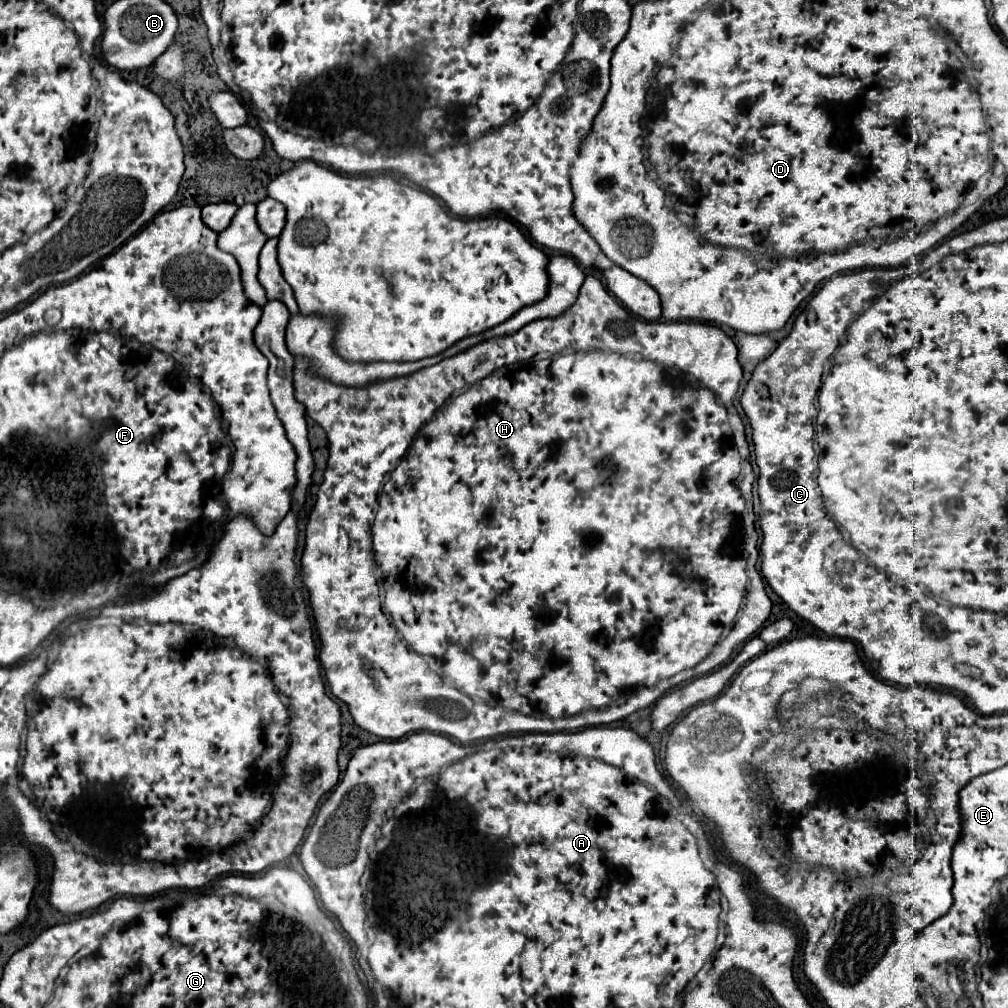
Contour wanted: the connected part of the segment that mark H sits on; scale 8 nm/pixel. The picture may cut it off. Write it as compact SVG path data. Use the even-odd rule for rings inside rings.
M588 275L588 277L586 277L586 281L584 281L584 285L582 285L582 289L580 289L580 295L578 295L578 299L576 299L576 303L574 303L574 305L572 305L572 307L570 307L570 309L568 309L568 311L564 311L564 313L562 313L562 315L560 315L560 317L554 317L554 319L538 319L538 321L532 321L532 323L528 323L528 325L526 325L526 327L522 327L522 329L520 329L520 331L516 331L516 333L514 333L514 335L508 335L508 337L498 337L498 339L494 339L494 341L486 341L486 343L482 343L482 345L476 345L476 347L472 347L472 349L466 349L466 351L464 351L464 353L460 353L460 355L454 355L454 357L450 357L450 359L444 359L444 361L440 361L440 363L436 363L436 365L432 365L432 367L426 367L426 369L422 369L422 371L416 371L416 373L412 373L412 375L408 375L408 377L404 377L404 379L390 379L390 381L380 381L380 383L374 383L374 385L368 385L368 387L362 387L362 389L352 389L352 387L338 387L338 385L334 385L334 383L330 383L330 381L324 381L324 379L320 379L320 377L316 377L316 375L312 375L312 373L308 373L308 363L306 363L306 361L296 361L296 367L294 367L294 387L296 387L296 399L298 399L298 401L302 401L302 403L304 403L304 405L306 405L306 413L310 413L310 417L312 417L312 419L314 419L314 421L316 421L316 423L318 423L318 425L320 425L320 427L322 427L322 429L324 429L324 431L326 431L326 435L328 435L328 441L330 441L330 457L328 457L328 467L326 467L326 473L324 473L324 483L322 483L322 485L320 485L320 491L318 491L318 499L316 499L316 505L314 505L314 509L312 509L312 513L310 513L310 517L308 517L308 525L306 525L306 545L304 545L304 553L302 553L302 557L300 557L300 575L302 575L302 583L304 583L304 587L306 587L306 589L308 589L308 593L310 593L310 605L312 605L312 611L314 611L314 621L316 621L316 629L318 629L318 637L320 637L320 663L322 663L322 667L324 667L324 673L326 673L326 679L328 679L328 683L330 683L330 691L332 691L332 695L334 695L334 697L338 697L338 699L340 699L340 701L342 701L342 703L346 703L346 705L348 705L348 711L350 711L350 715L352 715L352 717L354 717L354 721L356 721L356 725L358 725L358 727L362 727L362 729L366 729L366 731L368 731L368 733L372 733L372 735L378 735L378 737L382 737L382 739L400 739L400 737L404 737L404 735L406 735L406 733L414 733L414 731L432 731L432 733L440 733L440 735L448 735L448 737L452 737L452 739L456 739L456 741L460 741L460 743L472 743L472 742L474 742L474 741L483 741L483 740L486 740L486 739L489 739L489 738L490 738L490 737L491 737L491 738L494 738L494 737L496 737L496 735L506 735L506 733L534 733L534 731L574 731L574 729L580 729L580 727L594 727L594 725L606 725L606 723L612 723L612 721L620 721L620 719L626 719L626 717L628 717L628 715L630 715L630 713L634 713L634 711L638 711L638 709L644 709L644 707L650 707L650 705L652 705L652 703L654 703L654 701L656 701L656 699L660 699L660 697L662 697L662 695L664 695L664 693L666 693L666 691L668 691L668 689L672 689L672 687L676 687L676 685L678 685L678 683L682 683L682 681L690 681L690 679L692 679L692 677L698 677L698 675L704 675L704 673L710 673L710 671L712 671L712 669L716 669L716 667L720 667L720 665L724 665L724 663L726 663L726 661L728 661L728 659L730 659L730 657L732 657L732 655L734 655L734 649L736 649L736 647L738 647L738 645L742 645L742 643L744 643L744 641L748 641L748 639L750 639L750 635L754 635L754 633L756 633L756 631L758 631L758 629L760 629L760 627L762 627L762 625L764 625L764 621L766 621L766 619L768 619L768 615L770 615L770 609L772 609L772 603L770 603L770 597L768 597L768 595L766 595L766 591L764 591L764 583L762 583L762 577L758 577L758 571L756 571L756 569L754 569L754 567L748 567L748 569L746 569L746 573L744 573L744 567L746 567L746 551L744 551L744 547L742 547L742 529L740 529L740 527L742 527L742 523L744 523L744 529L746 529L746 545L756 545L756 539L758 539L758 535L756 535L756 529L754 529L754 513L752 513L752 481L754 481L754 473L752 473L752 467L750 467L750 463L748 463L748 460L749 460L749 457L750 457L750 451L749 451L749 446L748 446L748 442L747 442L747 440L746 440L746 435L745 435L745 427L744 427L744 425L742 425L742 421L740 421L740 417L736 417L736 419L732 419L732 421L730 421L730 425L728 425L728 417L726 417L726 409L728 409L728 413L732 413L732 415L736 415L736 409L734 409L734 407L732 407L732 399L734 399L734 395L736 395L736 391L738 391L738 385L740 385L740 379L742 379L742 367L740 367L740 363L738 363L738 349L736 349L736 345L734 345L734 343L732 343L732 339L730 339L730 337L728 337L728 335L726 335L726 333L724 333L724 331L722 331L722 329L718 329L718 327L714 327L714 325L711 325L711 324L709 324L709 323L702 323L702 322L701 322L701 323L700 323L700 322L696 322L696 321L673 321L673 322L664 322L664 321L630 321L630 319L632 319L632 315L630 315L630 313L628 313L628 311L626 311L626 309L624 309L624 307L622 307L622 305L618 305L618 303L616 303L616 299L614 299L614 297L612 297L612 295L608 295L608 291L606 291L606 289L604 289L604 285L602 285L602 283L600 283L600 281L598 281L598 279L596 279L596 277L594 277L594 275ZM612 321L624 321L624 329L620 329L620 325L612 325ZM665 365L672 365L672 367L674 367L674 365L676 365L676 369L684 369L684 373L690 373L690 375L694 375L694 377L696 377L696 379L700 379L700 381L702 381L702 383L704 383L704 386L705 386L705 387L708 387L708 389L712 389L712 391L708 391L708 389L704 389L704 387L696 387L696 385L694 385L694 381L692 381L692 379L688 379L688 377L684 377L684 375L680 375L680 373L674 373L674 371L670 371L670 370L671 370L671 367L670 367L670 366L665 366ZM544 371L546 371L546 377L550 377L550 381L540 381L540 377L542 377L542 375L544 375ZM732 441L733 441L733 445L734 445L734 447L736 447L736 448L737 448L737 450L738 450L738 451L740 451L740 455L742 455L742 459L744 459L744 461L742 461L742 465L744 465L744 472L743 472L743 473L742 473L742 474L741 474L741 475L742 475L742 476L740 476L740 477L739 477L739 479L738 479L738 473L740 473L740 457L736 457L736 449L732 449ZM726 627L732 627L732 629L730 629L730 633L728 633L728 635L726 635L726 637L724 637L724 639L720 639L720 637L722 637L722 633L724 633L724 629L726 629Z

